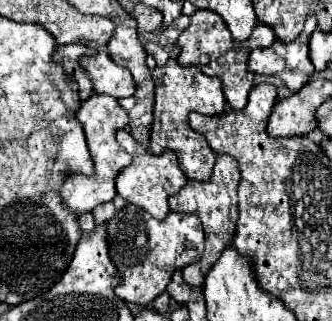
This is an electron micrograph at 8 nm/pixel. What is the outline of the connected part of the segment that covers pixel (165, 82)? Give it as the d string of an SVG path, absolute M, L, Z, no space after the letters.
M169 60L159 70L153 70L153 82L155 82L155 110L153 110L153 128L151 128L151 142L149 152L159 156L165 150L173 150L179 158L179 166L185 172L187 178L197 182L207 182L213 172L215 154L209 150L209 144L197 134L195 130L189 130L187 114L199 112L207 116L219 116L225 112L225 98L221 90L219 78L209 78L201 74L199 68L183 68L177 64L177 60Z

